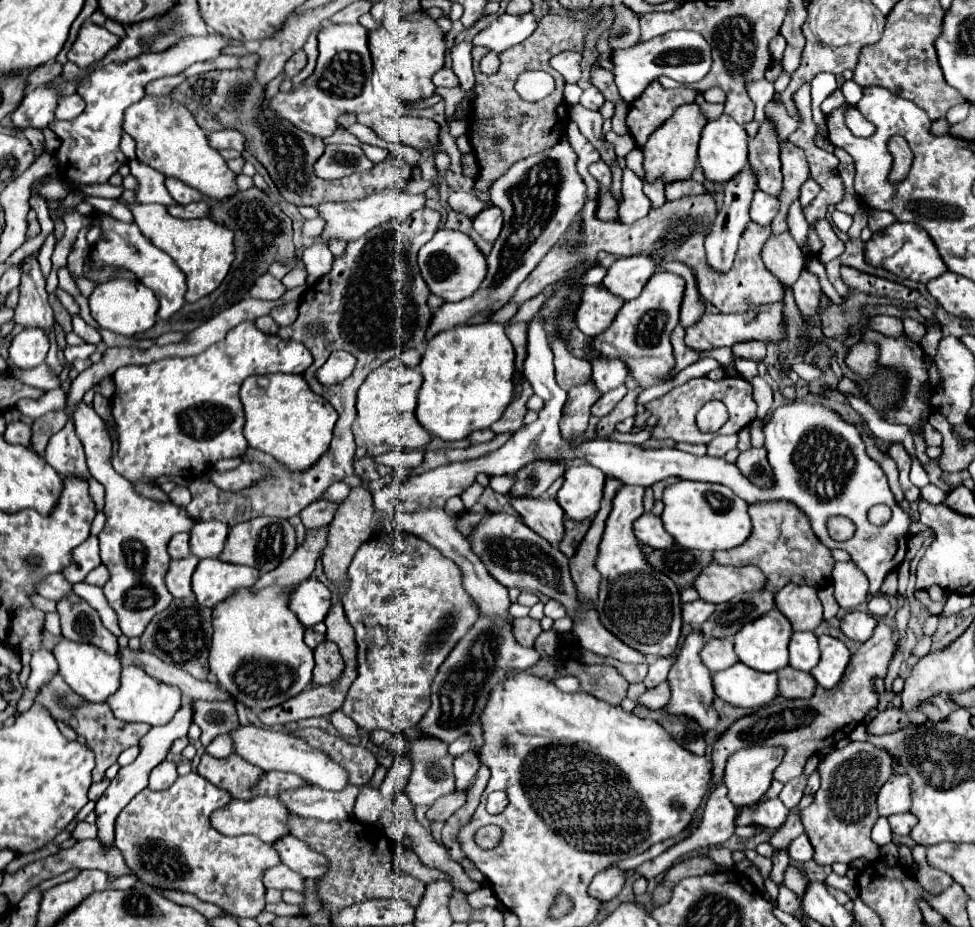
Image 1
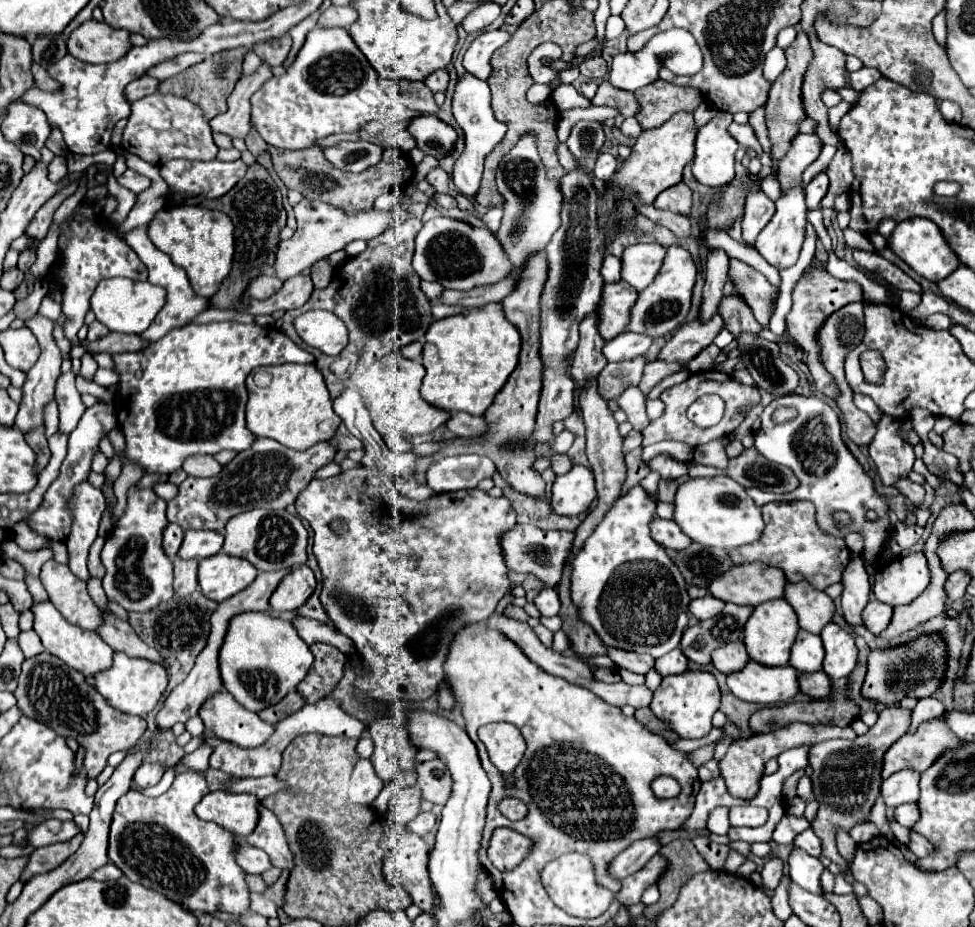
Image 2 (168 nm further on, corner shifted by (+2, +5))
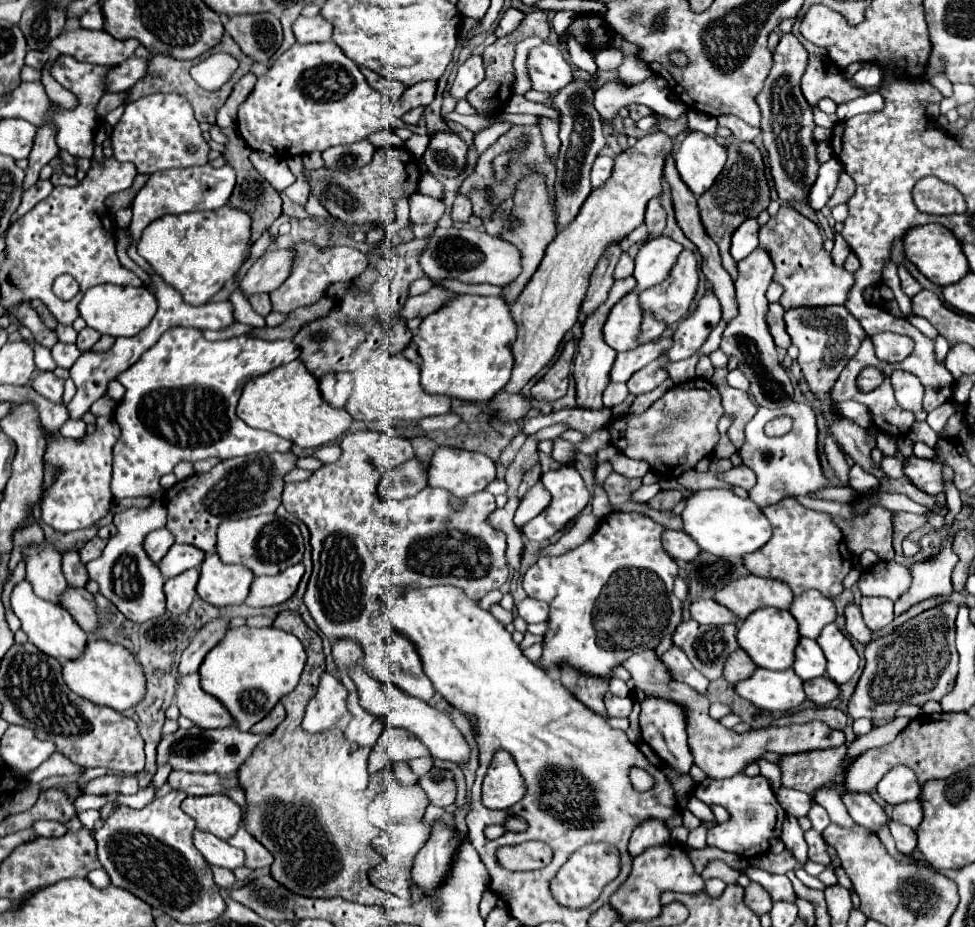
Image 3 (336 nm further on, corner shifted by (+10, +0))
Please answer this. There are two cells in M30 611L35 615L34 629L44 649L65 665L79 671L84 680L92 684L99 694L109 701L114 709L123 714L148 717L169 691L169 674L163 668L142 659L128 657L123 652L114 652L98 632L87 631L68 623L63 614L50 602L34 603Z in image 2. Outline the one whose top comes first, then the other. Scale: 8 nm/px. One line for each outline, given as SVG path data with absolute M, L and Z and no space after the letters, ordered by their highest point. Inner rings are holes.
M50 602L34 603L30 611L35 615L34 629L43 643L44 649L54 657L61 659L65 665L79 671L84 680L94 684L95 675L102 671L108 671L113 663L114 651L107 642L101 639L98 632L87 631L68 623L63 614Z
M114 652L113 663L108 671L102 671L95 675L93 686L99 694L109 701L114 709L123 714L148 717L154 712L159 702L163 701L169 684L167 668L163 668L142 659L128 657L123 652Z

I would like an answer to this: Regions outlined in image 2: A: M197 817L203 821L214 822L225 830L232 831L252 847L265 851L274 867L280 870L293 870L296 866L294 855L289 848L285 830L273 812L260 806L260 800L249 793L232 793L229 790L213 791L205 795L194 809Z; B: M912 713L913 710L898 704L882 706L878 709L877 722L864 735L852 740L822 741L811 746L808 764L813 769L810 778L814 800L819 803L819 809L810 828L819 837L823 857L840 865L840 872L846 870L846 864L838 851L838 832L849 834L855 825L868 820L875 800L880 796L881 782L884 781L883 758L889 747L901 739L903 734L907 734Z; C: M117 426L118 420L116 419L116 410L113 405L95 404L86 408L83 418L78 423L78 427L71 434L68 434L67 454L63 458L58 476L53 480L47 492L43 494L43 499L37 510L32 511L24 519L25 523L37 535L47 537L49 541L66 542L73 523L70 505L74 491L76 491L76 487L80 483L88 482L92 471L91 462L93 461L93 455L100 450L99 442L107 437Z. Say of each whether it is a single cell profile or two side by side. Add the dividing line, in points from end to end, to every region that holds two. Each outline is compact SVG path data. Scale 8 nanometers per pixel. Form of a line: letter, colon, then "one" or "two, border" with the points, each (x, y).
A: two, border (260, 806), (258, 808), (258, 821), (245, 839)
B: one
C: one

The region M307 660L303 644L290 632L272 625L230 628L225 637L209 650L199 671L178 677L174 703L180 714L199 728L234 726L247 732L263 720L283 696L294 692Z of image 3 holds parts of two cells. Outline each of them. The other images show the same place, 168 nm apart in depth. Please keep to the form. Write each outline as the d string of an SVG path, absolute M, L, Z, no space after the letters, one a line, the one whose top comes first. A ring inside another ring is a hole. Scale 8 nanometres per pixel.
M247 625L228 629L225 637L209 650L199 667L200 688L214 696L241 732L263 720L283 696L294 692L308 660L297 636L272 625Z
M199 671L184 673L177 681L174 703L182 716L202 729L232 727L233 719L214 696L200 688Z

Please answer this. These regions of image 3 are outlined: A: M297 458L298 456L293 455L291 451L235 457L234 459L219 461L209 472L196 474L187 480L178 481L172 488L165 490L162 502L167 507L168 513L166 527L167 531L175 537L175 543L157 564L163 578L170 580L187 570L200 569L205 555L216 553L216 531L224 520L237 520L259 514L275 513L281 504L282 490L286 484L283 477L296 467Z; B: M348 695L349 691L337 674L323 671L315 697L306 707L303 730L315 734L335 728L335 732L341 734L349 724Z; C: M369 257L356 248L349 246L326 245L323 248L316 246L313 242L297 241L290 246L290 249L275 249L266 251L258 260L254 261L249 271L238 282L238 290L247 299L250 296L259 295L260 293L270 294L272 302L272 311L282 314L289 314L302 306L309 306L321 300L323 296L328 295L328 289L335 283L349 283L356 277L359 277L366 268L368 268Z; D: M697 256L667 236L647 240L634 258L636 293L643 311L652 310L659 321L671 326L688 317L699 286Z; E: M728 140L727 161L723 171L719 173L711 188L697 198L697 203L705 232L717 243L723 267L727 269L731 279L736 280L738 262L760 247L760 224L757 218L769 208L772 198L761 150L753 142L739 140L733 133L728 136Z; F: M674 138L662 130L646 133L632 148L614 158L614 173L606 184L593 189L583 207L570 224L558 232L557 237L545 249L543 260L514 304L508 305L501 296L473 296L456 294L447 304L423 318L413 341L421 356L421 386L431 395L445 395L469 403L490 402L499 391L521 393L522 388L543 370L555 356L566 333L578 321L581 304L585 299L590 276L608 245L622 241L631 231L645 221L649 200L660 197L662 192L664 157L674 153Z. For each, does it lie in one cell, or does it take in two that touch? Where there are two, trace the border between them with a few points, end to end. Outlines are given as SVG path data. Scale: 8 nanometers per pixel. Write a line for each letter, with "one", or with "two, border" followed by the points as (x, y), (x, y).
A: two, border (175, 543), (189, 543), (199, 549), (204, 555)
B: one
C: two, border (290, 249), (293, 256), (290, 271), (282, 283), (269, 293)
D: two, border (684, 249), (677, 256), (668, 276), (638, 293)
E: two, border (756, 219), (747, 219), (731, 236), (729, 253), (737, 262)
F: two, border (510, 305), (510, 314), (517, 325), (517, 335), (511, 346), (512, 368), (502, 390)

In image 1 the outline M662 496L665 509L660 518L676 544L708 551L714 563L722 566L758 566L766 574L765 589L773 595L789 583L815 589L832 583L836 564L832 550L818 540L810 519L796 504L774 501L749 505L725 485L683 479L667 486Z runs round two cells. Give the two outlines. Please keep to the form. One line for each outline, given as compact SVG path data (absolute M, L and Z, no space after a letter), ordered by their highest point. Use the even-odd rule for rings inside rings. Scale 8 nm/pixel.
M679 479L679 482L667 486L662 496L665 504L660 516L662 524L675 543L683 548L709 553L731 550L744 544L751 535L750 505L725 485Z
M789 501L755 503L749 506L748 514L752 521L749 539L731 550L714 551L714 563L735 567L758 566L766 574L765 589L773 595L789 583L815 589L832 583L832 572L836 564L831 555L832 550L818 540L810 519L796 504Z

